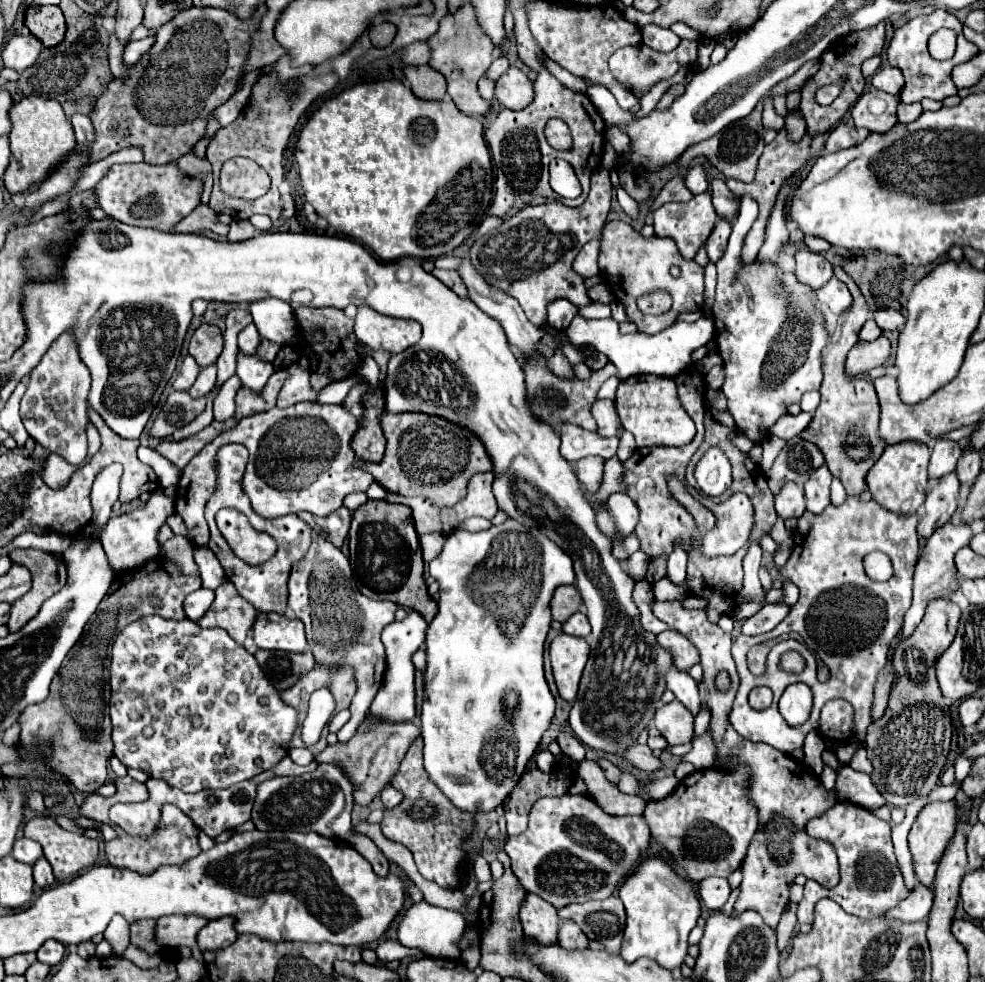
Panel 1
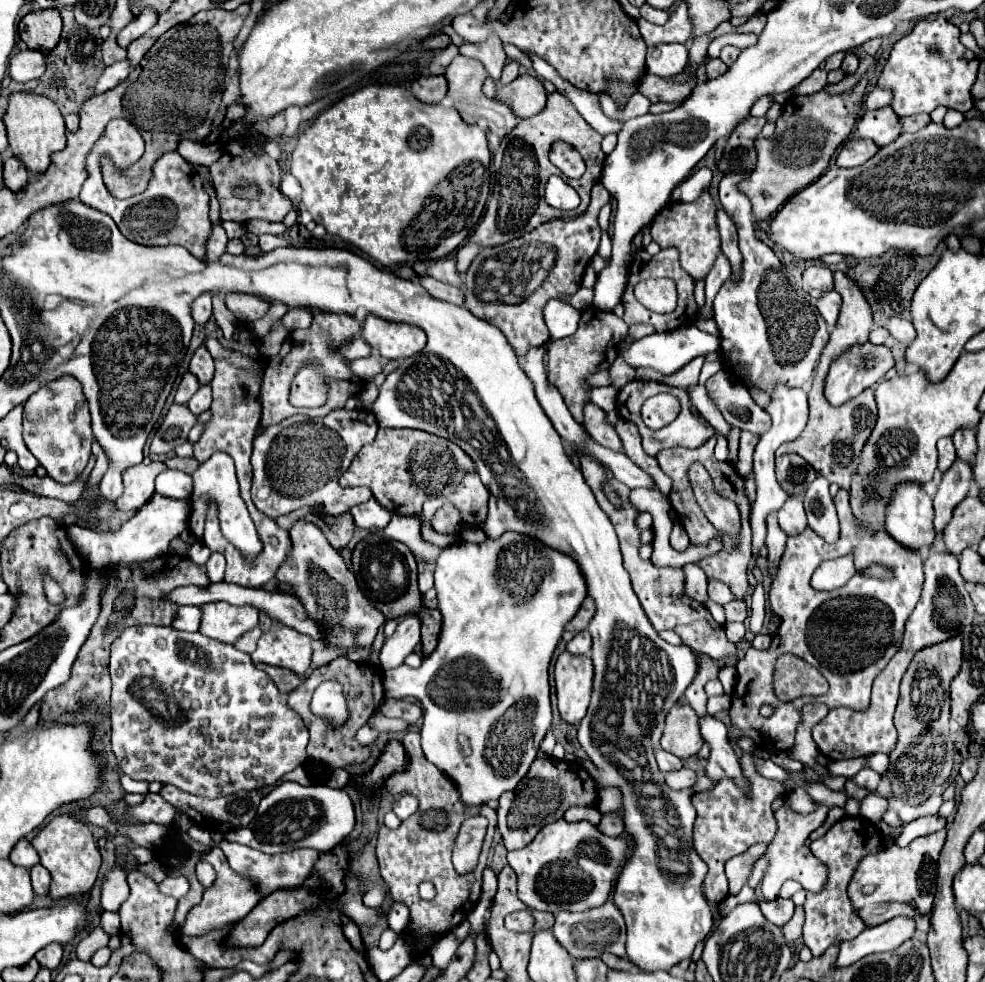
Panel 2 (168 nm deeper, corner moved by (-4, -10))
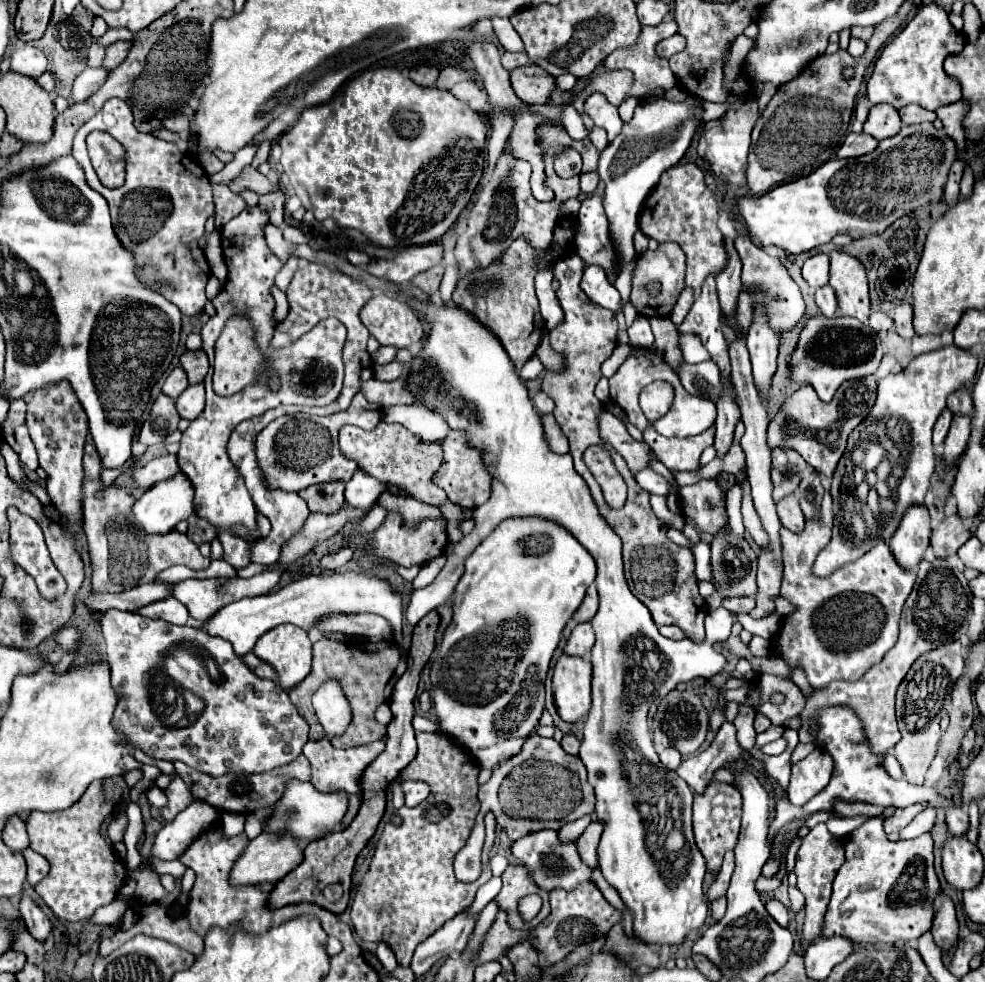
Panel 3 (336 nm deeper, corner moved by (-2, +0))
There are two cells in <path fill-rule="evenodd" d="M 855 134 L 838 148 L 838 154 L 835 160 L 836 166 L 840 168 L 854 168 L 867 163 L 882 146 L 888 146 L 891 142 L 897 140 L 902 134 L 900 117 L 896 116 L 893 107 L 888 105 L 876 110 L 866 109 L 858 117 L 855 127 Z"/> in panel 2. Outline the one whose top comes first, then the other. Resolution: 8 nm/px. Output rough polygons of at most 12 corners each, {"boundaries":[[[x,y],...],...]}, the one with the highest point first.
{"boundaries":[[[890,105],[866,109],[855,134],[888,146],[902,134]],[[853,135],[838,148],[840,168],[867,163],[880,150],[873,140]]]}

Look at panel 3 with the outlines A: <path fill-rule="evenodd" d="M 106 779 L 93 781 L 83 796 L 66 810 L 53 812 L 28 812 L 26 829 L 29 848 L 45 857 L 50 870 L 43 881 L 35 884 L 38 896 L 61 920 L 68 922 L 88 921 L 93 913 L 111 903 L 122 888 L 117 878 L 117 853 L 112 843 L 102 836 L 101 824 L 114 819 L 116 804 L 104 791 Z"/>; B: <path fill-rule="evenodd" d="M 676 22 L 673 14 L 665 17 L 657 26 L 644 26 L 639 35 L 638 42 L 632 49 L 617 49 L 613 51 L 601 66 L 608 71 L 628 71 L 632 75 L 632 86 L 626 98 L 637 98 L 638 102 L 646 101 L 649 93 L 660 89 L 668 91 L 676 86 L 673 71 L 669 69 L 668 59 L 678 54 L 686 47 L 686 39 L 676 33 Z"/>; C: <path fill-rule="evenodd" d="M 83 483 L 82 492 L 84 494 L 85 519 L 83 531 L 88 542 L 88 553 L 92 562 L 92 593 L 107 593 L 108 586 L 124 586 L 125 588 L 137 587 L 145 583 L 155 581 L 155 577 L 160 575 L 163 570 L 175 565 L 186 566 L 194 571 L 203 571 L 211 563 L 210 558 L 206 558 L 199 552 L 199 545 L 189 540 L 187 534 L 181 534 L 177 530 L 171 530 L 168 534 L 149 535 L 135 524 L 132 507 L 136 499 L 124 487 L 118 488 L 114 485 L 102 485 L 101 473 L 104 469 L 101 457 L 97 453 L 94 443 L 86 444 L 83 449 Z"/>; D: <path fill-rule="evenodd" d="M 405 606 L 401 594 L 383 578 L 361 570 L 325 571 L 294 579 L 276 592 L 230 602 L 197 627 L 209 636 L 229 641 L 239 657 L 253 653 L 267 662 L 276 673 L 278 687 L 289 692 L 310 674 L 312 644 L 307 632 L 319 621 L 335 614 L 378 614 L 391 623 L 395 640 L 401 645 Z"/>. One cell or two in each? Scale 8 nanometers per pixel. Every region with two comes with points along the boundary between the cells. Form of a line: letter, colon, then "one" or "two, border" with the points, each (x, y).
A: one
B: two, border (675, 33), (664, 38), (655, 47), (656, 52), (667, 59)
C: one
D: two, border (306, 632), (301, 627), (292, 623), (279, 624), (256, 641), (252, 652)

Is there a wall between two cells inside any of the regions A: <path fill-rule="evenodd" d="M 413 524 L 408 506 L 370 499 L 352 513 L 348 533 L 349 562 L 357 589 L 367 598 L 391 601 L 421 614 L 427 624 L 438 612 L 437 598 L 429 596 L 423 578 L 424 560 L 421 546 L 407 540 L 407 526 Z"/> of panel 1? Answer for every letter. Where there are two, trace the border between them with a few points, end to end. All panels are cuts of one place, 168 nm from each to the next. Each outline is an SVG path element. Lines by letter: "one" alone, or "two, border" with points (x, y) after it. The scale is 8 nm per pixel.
A: one

